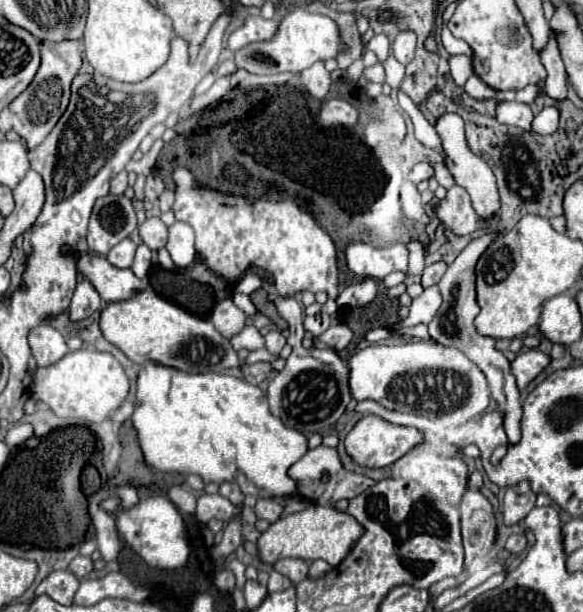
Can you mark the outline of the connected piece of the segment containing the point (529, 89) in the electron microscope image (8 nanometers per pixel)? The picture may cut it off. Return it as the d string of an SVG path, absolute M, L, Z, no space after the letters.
M531 84L531 86L525 86L523 90L509 90L509 92L493 92L495 98L499 100L517 100L517 102L525 102L525 104L533 104L535 98L539 96L539 86L537 84Z

